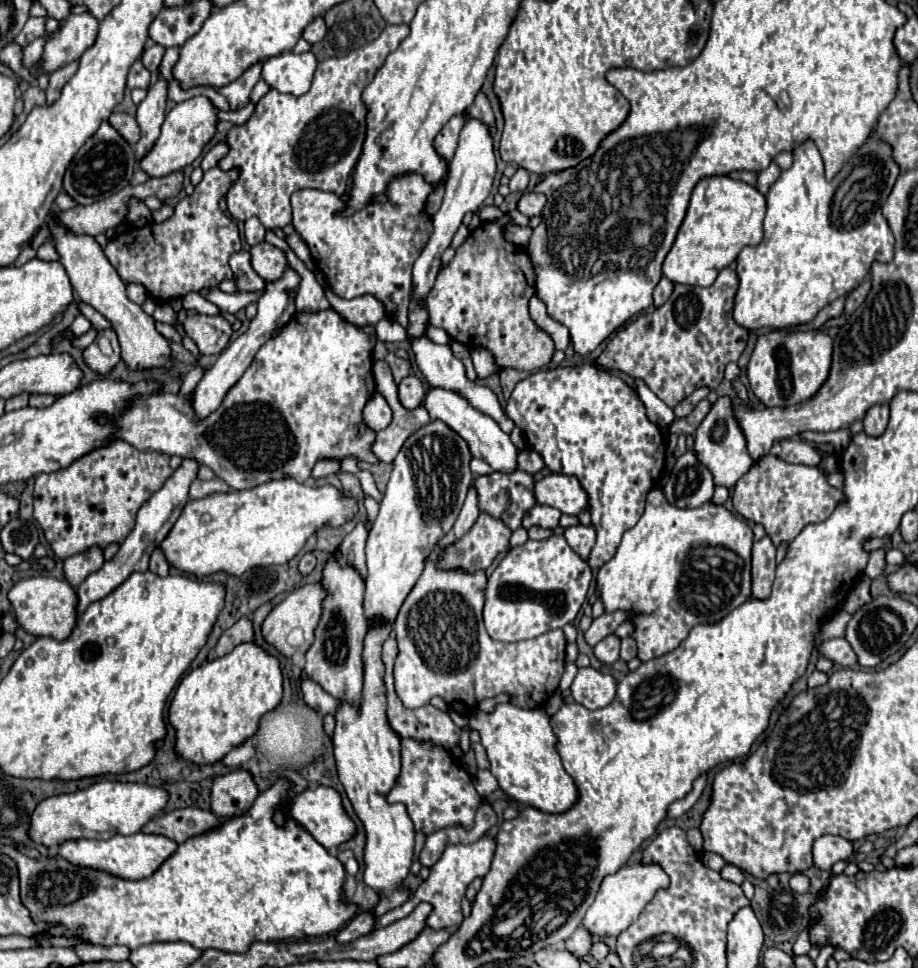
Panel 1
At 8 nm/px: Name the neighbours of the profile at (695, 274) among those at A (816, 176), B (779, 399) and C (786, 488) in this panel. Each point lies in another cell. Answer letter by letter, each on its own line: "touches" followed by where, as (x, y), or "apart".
A: touches (763, 230)
B: apart
C: apart

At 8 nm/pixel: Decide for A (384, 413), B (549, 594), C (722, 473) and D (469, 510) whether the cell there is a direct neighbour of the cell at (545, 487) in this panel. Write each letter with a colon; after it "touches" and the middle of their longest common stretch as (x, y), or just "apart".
A: apart
B: apart
C: apart
D: apart

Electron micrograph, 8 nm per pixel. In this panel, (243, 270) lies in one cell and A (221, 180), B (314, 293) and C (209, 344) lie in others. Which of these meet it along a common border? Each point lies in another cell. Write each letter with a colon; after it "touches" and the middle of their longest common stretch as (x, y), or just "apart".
A: touches (229, 263)
B: apart
C: apart

